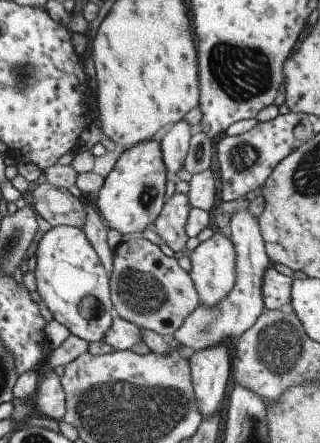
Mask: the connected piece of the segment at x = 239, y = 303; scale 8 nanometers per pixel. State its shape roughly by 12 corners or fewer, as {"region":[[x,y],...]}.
{"region":[[229,219],[236,281],[214,306],[185,317],[171,335],[199,354],[237,340],[263,309],[271,265],[258,219]]}

